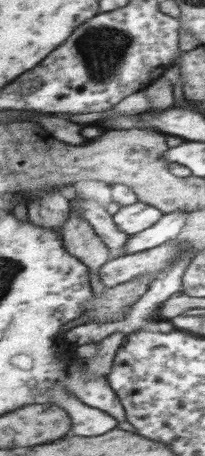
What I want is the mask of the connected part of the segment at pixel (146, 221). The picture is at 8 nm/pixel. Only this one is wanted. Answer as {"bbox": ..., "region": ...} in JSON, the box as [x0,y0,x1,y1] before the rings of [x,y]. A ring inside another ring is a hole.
{"bbox":[113,201,165,235],"region":[[[138,201],[132,205],[121,206],[113,218],[123,232],[134,235],[145,229],[150,229],[164,215],[165,213],[155,205]]]}

